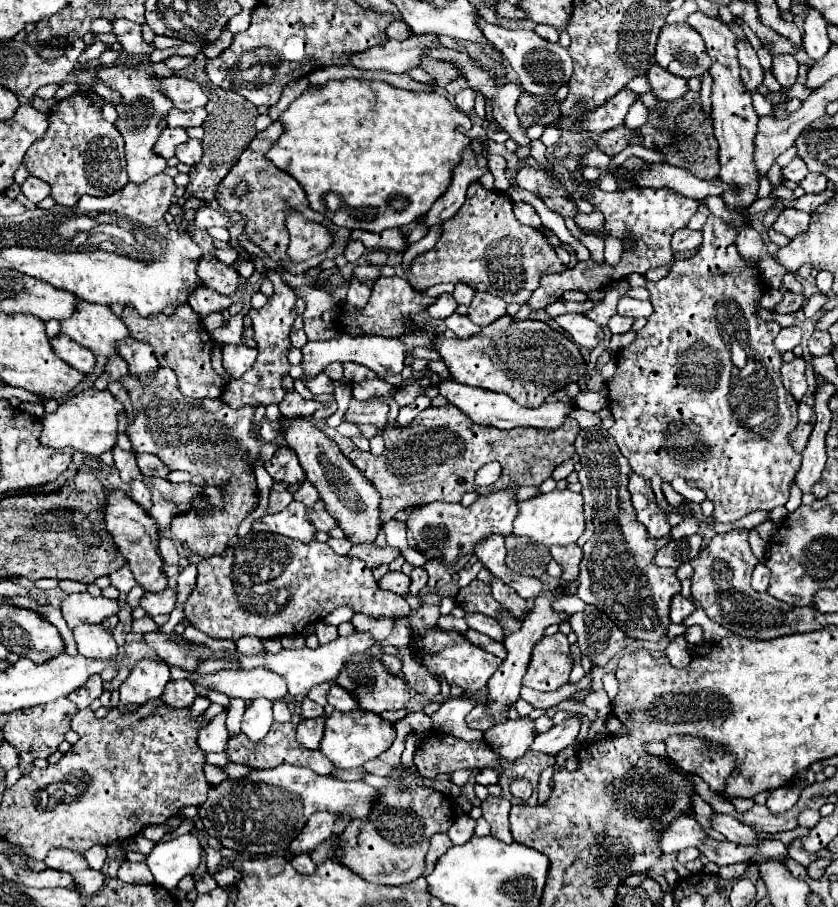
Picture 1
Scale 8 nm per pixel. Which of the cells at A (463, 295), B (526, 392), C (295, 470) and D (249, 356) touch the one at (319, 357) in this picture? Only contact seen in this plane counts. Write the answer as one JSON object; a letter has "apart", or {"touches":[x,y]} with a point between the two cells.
{"A":"apart","B":{"touches":[431,339]},"C":"apart","D":"apart"}

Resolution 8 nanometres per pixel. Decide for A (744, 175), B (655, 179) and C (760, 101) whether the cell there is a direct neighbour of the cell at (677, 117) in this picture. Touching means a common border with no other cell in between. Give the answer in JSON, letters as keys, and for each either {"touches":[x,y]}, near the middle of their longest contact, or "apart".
{"A":{"touches":[717,145]},"B":{"touches":[690,172]},"C":"apart"}

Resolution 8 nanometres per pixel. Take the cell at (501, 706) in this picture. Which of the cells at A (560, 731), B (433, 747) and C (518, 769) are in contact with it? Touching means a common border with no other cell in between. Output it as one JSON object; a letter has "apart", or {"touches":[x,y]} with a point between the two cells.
{"A":"apart","B":"apart","C":"apart"}

